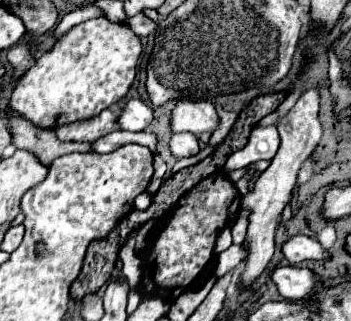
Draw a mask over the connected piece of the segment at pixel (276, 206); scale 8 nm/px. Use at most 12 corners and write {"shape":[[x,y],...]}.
{"shape":[[319,91],[279,119],[281,145],[243,197],[251,285],[275,251],[277,217],[321,141]]}

